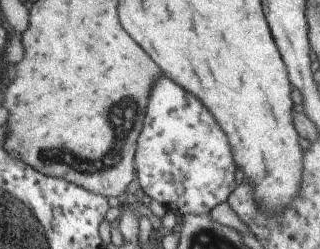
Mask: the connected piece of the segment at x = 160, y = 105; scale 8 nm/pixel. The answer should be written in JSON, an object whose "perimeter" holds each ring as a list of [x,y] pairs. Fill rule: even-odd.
{"perimeter":[[[159,77],[153,85],[153,91],[149,93],[149,101],[135,145],[134,172],[137,173],[137,192],[154,199],[167,211],[179,213],[181,216],[210,214],[216,205],[226,201],[236,187],[236,165],[225,135],[215,125],[213,117],[203,109],[203,105],[167,77]]]}

